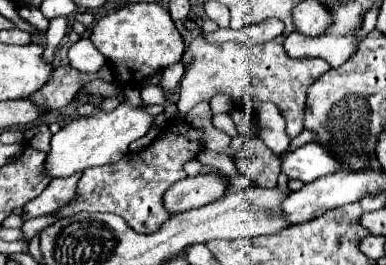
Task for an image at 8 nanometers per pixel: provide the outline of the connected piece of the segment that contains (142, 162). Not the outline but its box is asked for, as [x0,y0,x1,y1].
[60,119,202,233]

